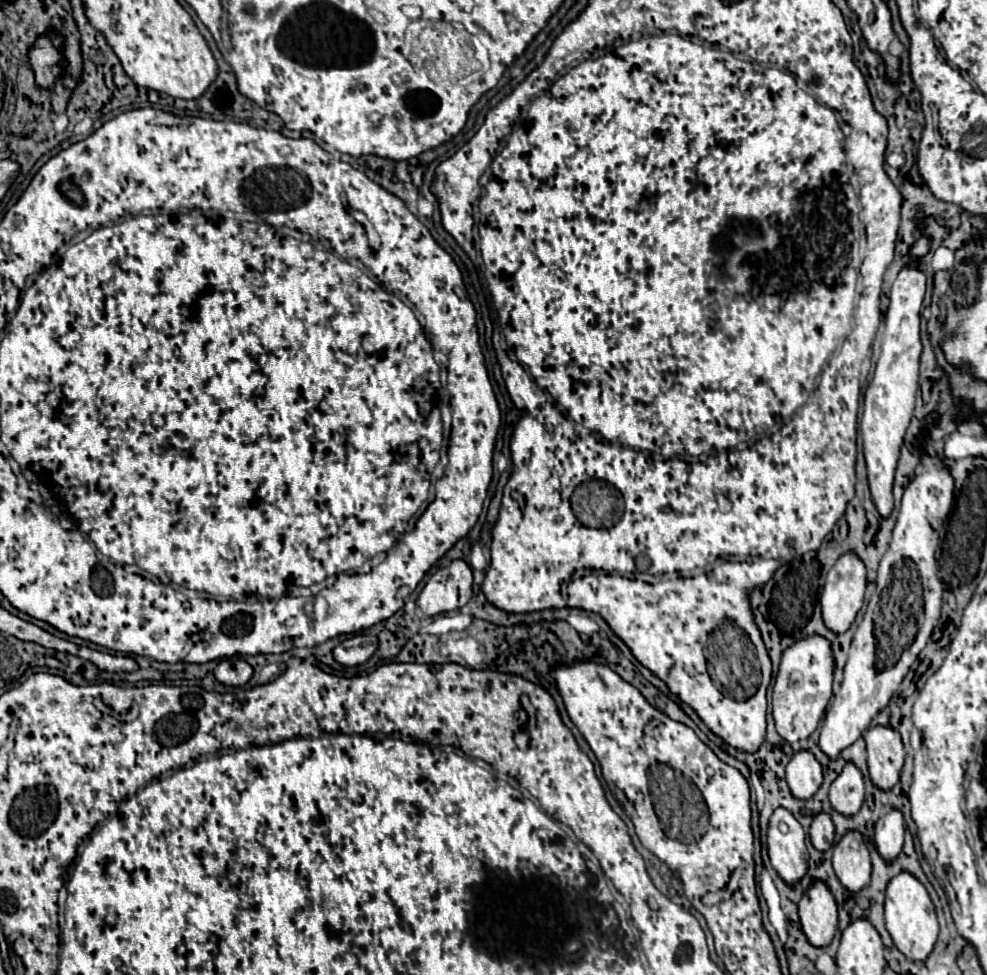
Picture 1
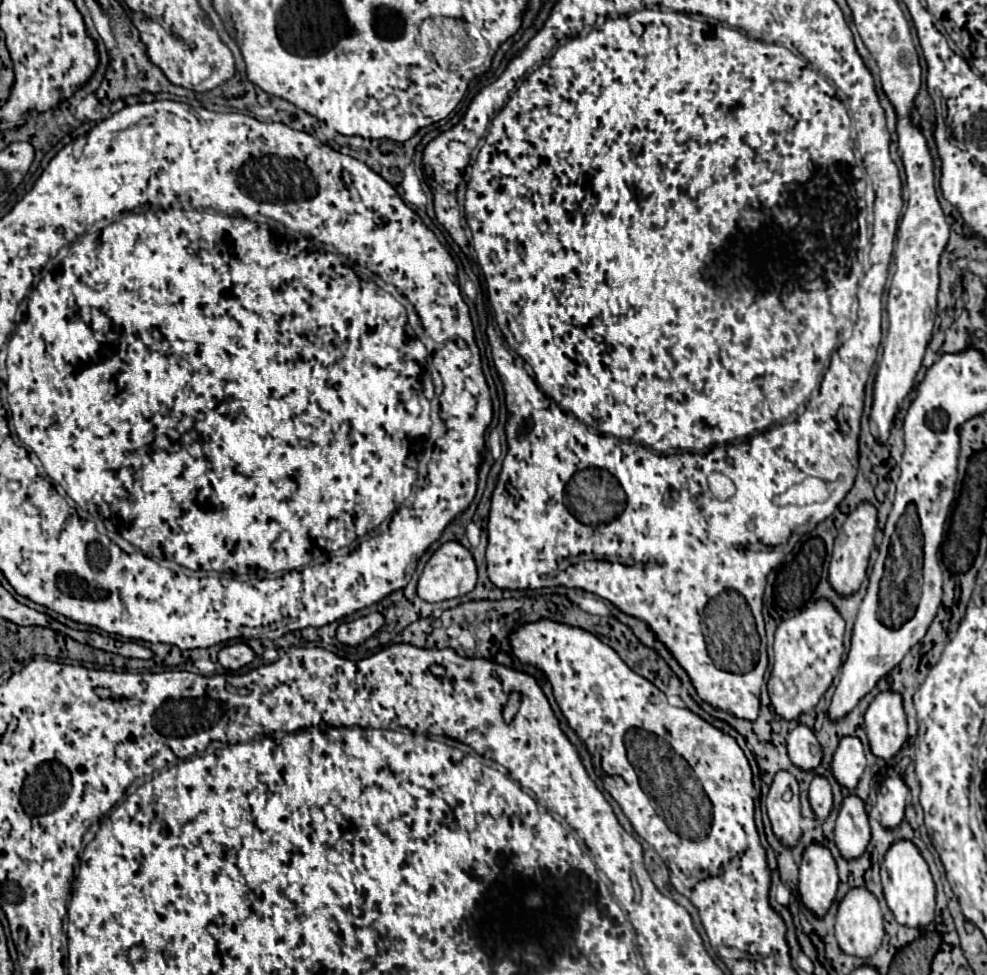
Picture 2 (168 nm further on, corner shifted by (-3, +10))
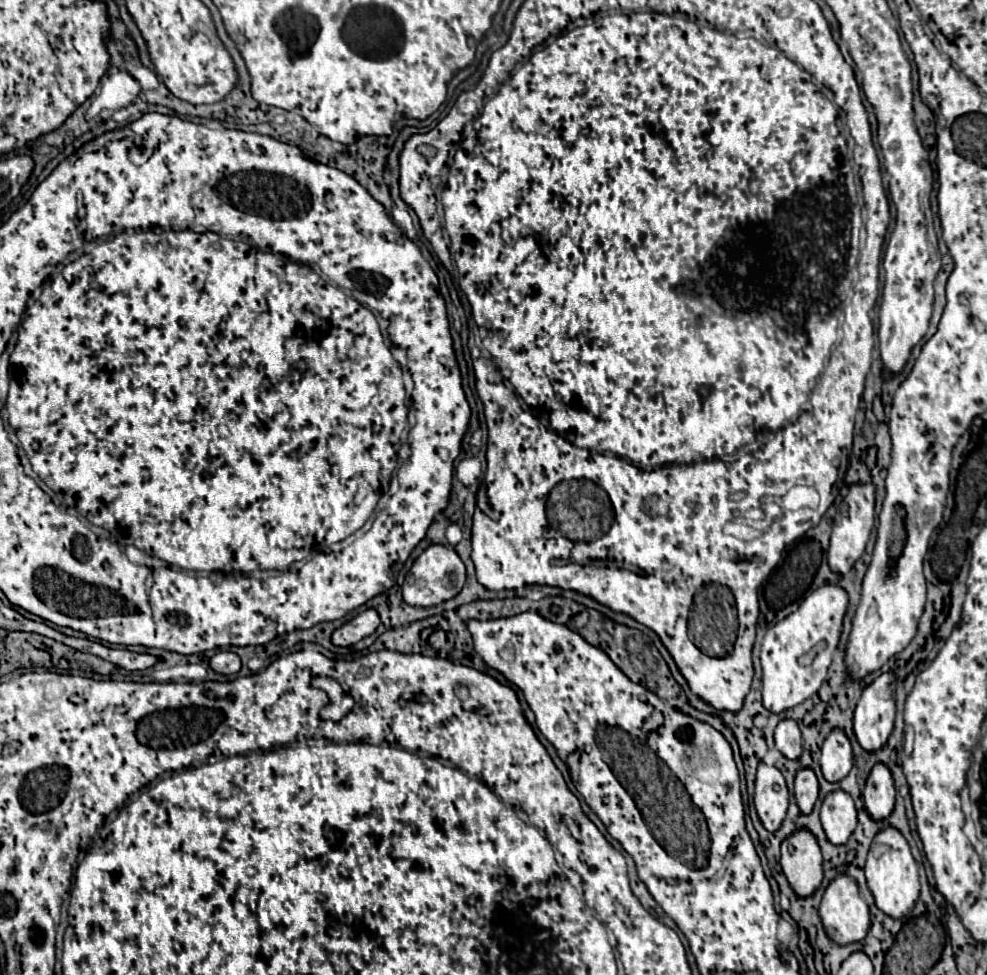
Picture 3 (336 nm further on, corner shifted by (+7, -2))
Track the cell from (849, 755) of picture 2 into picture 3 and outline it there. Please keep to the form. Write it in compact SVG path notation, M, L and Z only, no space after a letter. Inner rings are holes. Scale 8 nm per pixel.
M840 729L832 731L832 735L828 735L828 739L822 745L820 767L824 779L830 783L838 783L850 773L852 765L854 765L854 755L848 737Z

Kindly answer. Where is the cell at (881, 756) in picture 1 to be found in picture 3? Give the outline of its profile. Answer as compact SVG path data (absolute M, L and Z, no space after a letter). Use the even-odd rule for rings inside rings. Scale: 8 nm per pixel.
M882 673L864 689L854 709L854 735L868 753L880 751L892 735L896 715L894 689L894 675Z

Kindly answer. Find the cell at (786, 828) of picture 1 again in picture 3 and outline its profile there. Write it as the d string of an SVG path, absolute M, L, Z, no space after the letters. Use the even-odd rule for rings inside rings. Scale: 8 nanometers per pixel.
M760 763L756 773L754 805L764 829L776 833L782 821L786 819L788 811L788 787L782 773L776 767Z

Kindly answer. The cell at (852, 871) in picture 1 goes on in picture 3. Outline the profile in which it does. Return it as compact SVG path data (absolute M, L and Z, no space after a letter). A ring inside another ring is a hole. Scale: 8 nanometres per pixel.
M844 791L828 793L820 809L820 819L828 841L834 845L846 845L858 823L852 797Z

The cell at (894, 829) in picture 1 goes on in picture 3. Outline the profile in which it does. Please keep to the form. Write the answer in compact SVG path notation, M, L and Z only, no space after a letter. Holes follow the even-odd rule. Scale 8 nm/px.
M882 763L874 765L874 769L868 775L862 799L864 799L864 807L868 815L874 821L884 821L886 817L890 817L890 813L894 811L896 789L894 789L894 781L886 765Z

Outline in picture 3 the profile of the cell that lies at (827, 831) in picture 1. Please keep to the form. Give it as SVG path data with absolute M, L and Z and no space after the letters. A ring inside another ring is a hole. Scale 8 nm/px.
M802 769L796 773L794 781L794 797L804 815L810 815L814 803L818 801L818 779L812 769Z

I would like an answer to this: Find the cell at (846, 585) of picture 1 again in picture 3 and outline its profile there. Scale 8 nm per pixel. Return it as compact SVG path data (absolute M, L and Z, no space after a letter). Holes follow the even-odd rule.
M852 485L850 493L844 497L834 517L834 529L828 547L828 565L834 573L846 575L854 567L854 563L864 553L872 527L874 527L874 485Z

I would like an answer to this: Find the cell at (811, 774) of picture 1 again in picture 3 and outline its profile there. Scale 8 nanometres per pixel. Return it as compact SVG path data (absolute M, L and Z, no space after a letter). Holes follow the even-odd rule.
M784 719L778 723L774 731L776 749L790 761L798 761L802 755L802 735L798 725L792 719Z

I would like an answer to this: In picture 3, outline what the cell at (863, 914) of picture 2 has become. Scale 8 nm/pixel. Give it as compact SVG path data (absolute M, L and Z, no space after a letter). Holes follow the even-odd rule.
M842 873L828 885L828 889L824 891L822 903L820 903L820 919L822 919L826 935L836 945L860 943L868 935L868 931L870 931L870 909L864 903L864 899L858 895L858 887L850 875Z

